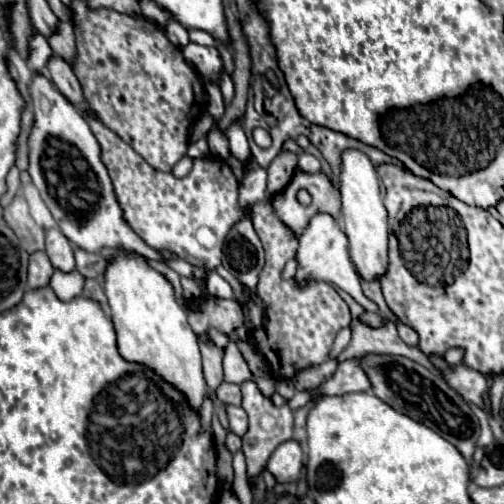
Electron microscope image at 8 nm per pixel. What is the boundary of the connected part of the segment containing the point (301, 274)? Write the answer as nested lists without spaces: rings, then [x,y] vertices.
[[[315,214],[311,218],[309,226],[305,228],[305,232],[299,238],[299,248],[297,248],[295,260],[297,260],[295,282],[297,282],[299,288],[305,288],[309,282],[331,282],[331,284],[339,286],[341,290],[349,292],[367,311],[378,312],[377,305],[361,292],[359,276],[353,270],[353,264],[349,260],[347,236],[345,236],[345,232],[341,230],[339,222],[333,216],[329,216],[329,214]]]

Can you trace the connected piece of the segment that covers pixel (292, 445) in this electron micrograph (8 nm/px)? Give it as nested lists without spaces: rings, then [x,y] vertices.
[[[287,440],[275,448],[267,462],[267,470],[275,476],[279,484],[295,482],[303,466],[303,450],[297,440]]]

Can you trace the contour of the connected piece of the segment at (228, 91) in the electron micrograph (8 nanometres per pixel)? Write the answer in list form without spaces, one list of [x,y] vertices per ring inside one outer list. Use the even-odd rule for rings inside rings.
[[[225,68],[221,70],[221,92],[223,92],[225,104],[229,104],[231,98],[233,98],[233,82],[231,82],[231,76],[227,74]]]

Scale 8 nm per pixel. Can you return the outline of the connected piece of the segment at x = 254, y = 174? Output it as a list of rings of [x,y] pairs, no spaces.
[[[255,166],[241,182],[239,188],[239,206],[247,206],[266,198],[267,192],[267,172],[261,166]]]

